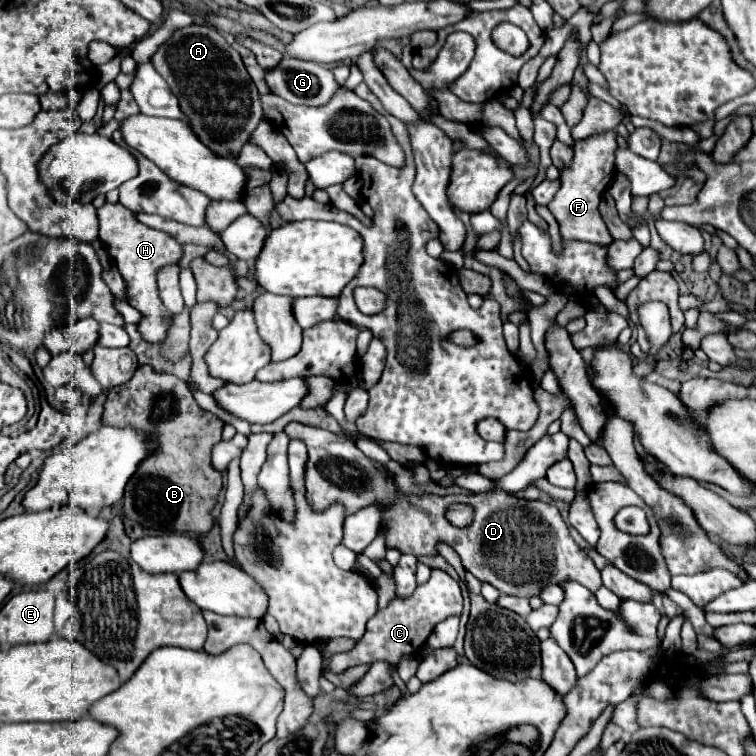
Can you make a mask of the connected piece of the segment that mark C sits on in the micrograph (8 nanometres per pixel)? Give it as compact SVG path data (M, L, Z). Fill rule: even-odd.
M434 568L430 574L430 580L426 584L416 586L414 594L410 598L394 598L384 610L376 612L366 626L366 634L358 640L358 644L342 654L332 654L328 662L328 670L332 672L344 672L350 666L364 664L364 662L378 662L386 660L396 664L402 654L418 654L428 636L432 634L434 626L442 622L444 618L452 614L462 612L462 594L460 594L460 584L446 574L444 570Z

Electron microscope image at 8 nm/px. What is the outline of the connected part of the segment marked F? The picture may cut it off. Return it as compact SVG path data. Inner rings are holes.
M604 130L600 134L592 134L584 140L578 140L574 144L574 160L570 166L560 170L561 187L556 198L548 204L552 214L556 216L560 224L560 234L564 238L576 238L584 242L596 242L596 244L610 244L610 235L606 224L600 215L599 205L608 184L614 180L614 166L616 166L616 130Z

